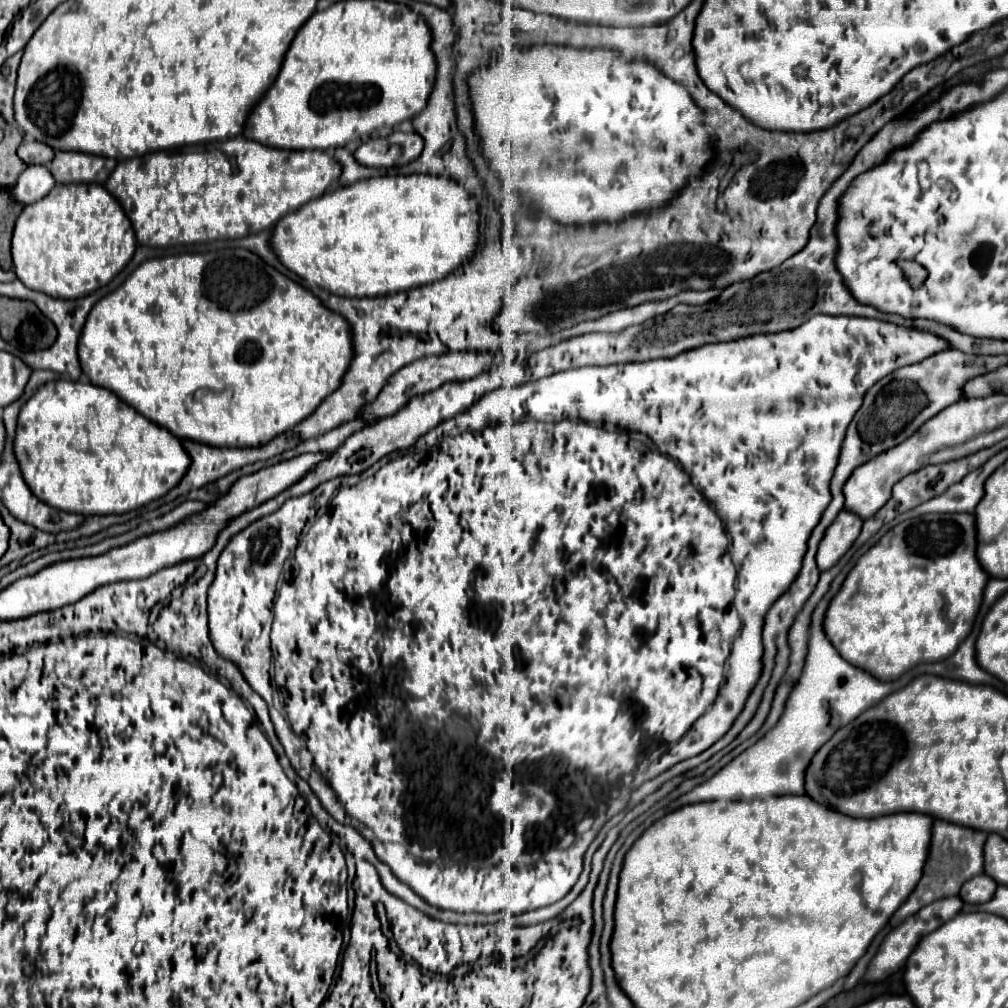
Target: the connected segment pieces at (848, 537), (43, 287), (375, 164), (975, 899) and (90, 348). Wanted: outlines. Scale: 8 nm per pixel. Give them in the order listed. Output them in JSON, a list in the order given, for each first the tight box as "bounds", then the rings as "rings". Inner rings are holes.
[{"bounds":[816,510,862,572],"rings":[[[842,510],[838,514],[838,520],[826,530],[826,536],[822,538],[816,554],[816,564],[820,572],[830,570],[854,544],[862,528],[862,520],[854,516],[852,512]]]},{"bounds":[12,184,136,298],"rings":[[[56,184],[48,196],[28,204],[16,220],[12,238],[14,272],[28,288],[56,298],[78,298],[106,286],[134,256],[136,236],[120,202],[102,184]]]},{"bounds":[354,132,424,168],"rings":[[[396,132],[390,134],[388,138],[374,138],[364,142],[356,152],[354,158],[372,168],[392,168],[392,166],[402,166],[412,160],[416,160],[422,154],[424,140],[420,134],[404,134]]]},{"bounds":[958,874,998,904],"rings":[[[980,874],[980,876],[974,876],[972,880],[968,880],[962,886],[962,890],[960,890],[958,896],[962,896],[964,902],[982,904],[982,902],[986,902],[986,900],[990,900],[994,896],[996,888],[998,888],[998,884],[996,884],[994,878],[990,878],[986,874]]]},{"bounds":[78,248,354,448],"rings":[[[224,248],[204,254],[180,254],[144,260],[124,280],[122,286],[118,286],[114,292],[106,294],[102,300],[94,304],[90,316],[86,318],[86,328],[82,330],[78,350],[78,356],[82,356],[84,374],[88,374],[92,384],[98,384],[114,392],[122,402],[132,404],[142,416],[170,430],[178,438],[190,438],[202,444],[218,444],[228,448],[266,444],[274,436],[300,424],[306,416],[310,416],[310,412],[314,412],[314,408],[318,408],[318,404],[322,404],[326,396],[330,396],[330,392],[334,392],[342,384],[342,376],[346,374],[348,364],[354,358],[350,324],[342,316],[336,316],[330,308],[322,306],[322,302],[308,288],[290,280],[288,276],[284,276],[274,266],[266,264],[260,256],[246,248]]]}]

